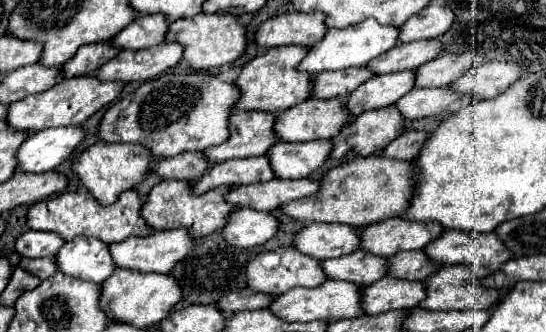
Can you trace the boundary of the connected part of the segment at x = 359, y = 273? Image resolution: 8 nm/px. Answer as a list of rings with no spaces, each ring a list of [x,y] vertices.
[[[356,250],[352,254],[320,262],[324,276],[330,280],[346,280],[352,284],[372,284],[386,276],[386,258]]]

